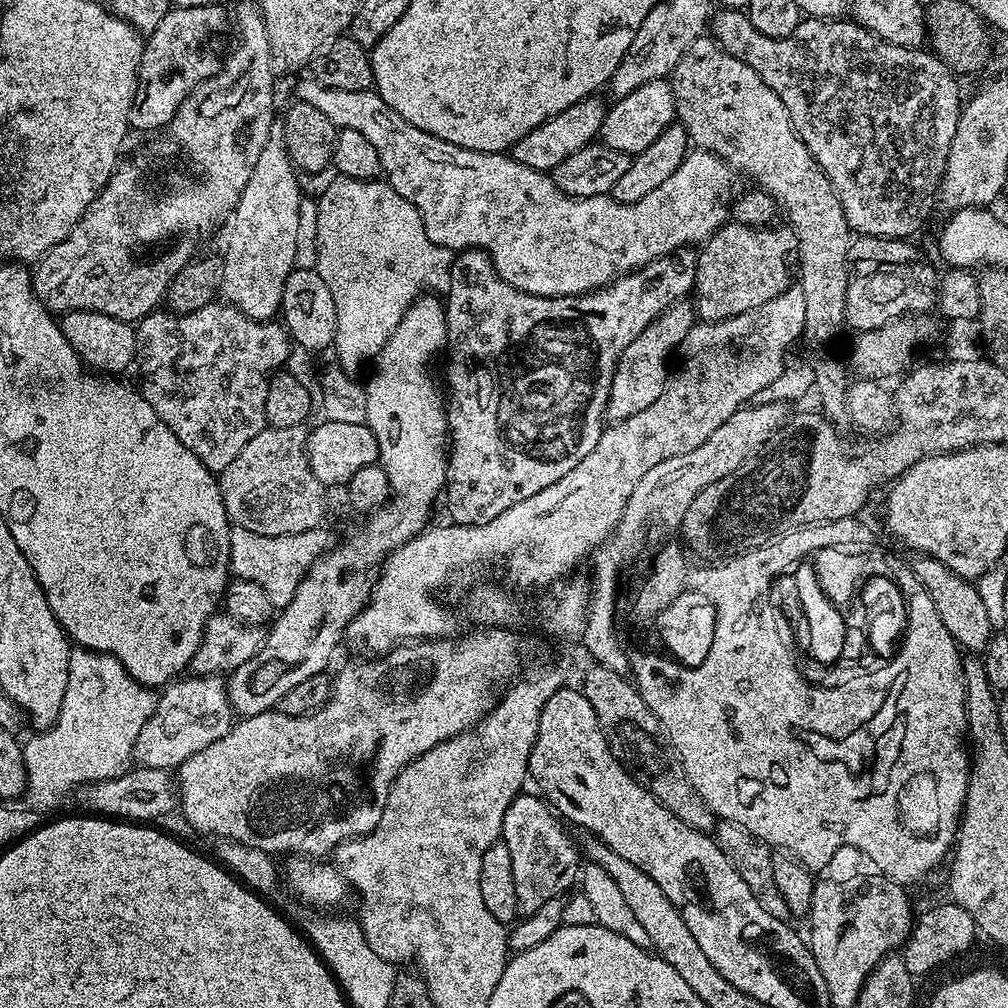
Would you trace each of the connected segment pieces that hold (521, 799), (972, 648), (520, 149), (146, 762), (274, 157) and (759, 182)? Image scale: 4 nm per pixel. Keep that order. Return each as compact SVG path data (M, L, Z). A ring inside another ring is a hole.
M539 795L536 796L516 796L506 810L506 818L502 818L500 831L502 843L510 850L510 862L514 862L514 891L518 894L521 917L534 914L534 910L550 902L550 898L563 897L575 880L577 883L582 868L581 853L564 833L561 817Z
M917 555L915 559L916 561L911 561L910 564L912 573L916 575L917 582L930 594L942 618L942 626L950 630L950 634L961 649L972 654L983 653L993 643L994 629L990 622L990 614L986 614L986 606L982 603L982 596L978 594L976 584L970 580L963 580L958 574L954 574L954 570L950 570L950 566L942 566L942 562L934 558Z
M597 94L582 98L574 102L574 106L566 106L562 114L554 114L554 118L534 126L534 130L530 130L526 138L518 138L518 142L514 142L510 150L512 159L522 166L528 166L530 170L549 174L553 172L561 162L566 162L566 158L570 158L570 154L578 154L578 150L582 150L599 137L600 127L609 109L609 105L604 104L602 97L603 95Z
M192 674L189 677L189 680L177 679L159 693L157 708L153 716L142 726L141 733L138 734L136 740L134 760L137 765L145 768L179 769L180 764L186 762L186 758L198 754L198 750L206 750L210 742L218 742L218 738L232 731L234 713L228 701L227 683L220 676Z
M280 118L273 119L266 146L262 146L262 154L258 154L258 163L250 173L250 182L246 182L246 190L242 190L238 198L236 211L227 221L228 237L224 240L225 248L222 251L224 265L220 275L219 295L255 320L271 320L281 311L286 278L296 268L298 206L302 197L296 176L298 177L298 169L288 157L284 121Z
M707 35L699 36L682 54L678 66L674 66L670 77L676 115L679 123L688 131L689 141L697 149L713 152L720 157L733 173L749 176L759 191L767 192L777 205L788 215L787 223L796 233L795 255L800 256L800 280L798 286L806 298L806 322L804 323L803 343L813 344L820 348L828 344L840 328L845 327L846 290L848 289L848 251L854 236L846 222L846 214L842 214L842 202L826 174L818 166L818 162L806 150L806 146L798 138L794 126L790 122L790 114L786 106L782 106L782 98L762 82L762 78L746 62L734 58L715 39Z

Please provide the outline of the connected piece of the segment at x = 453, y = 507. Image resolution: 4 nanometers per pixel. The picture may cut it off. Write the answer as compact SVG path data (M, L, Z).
M469 248L461 251L453 259L448 274L448 286L446 289L446 303L444 313L446 314L446 326L448 327L448 365L444 368L444 376L448 379L448 392L446 388L446 407L448 409L448 430L450 433L450 451L448 454L448 478L446 481L446 497L448 496L448 512L453 521L458 524L485 524L502 510L510 510L510 506L518 506L518 502L526 502L538 490L546 490L546 486L554 486L558 478L570 474L594 446L598 446L600 433L606 427L604 411L610 394L610 382L614 378L614 370L622 350L654 322L674 303L675 300L683 300L693 291L696 283L695 271L680 272L680 268L668 258L661 258L645 264L643 268L620 274L613 279L611 284L602 288L596 288L593 292L583 292L581 296L535 296L526 294L510 282L506 282L498 274L498 270L492 265L490 257L478 248Z

